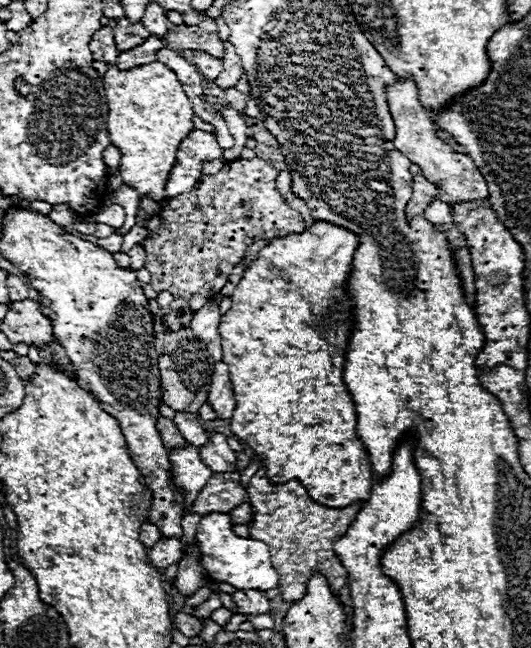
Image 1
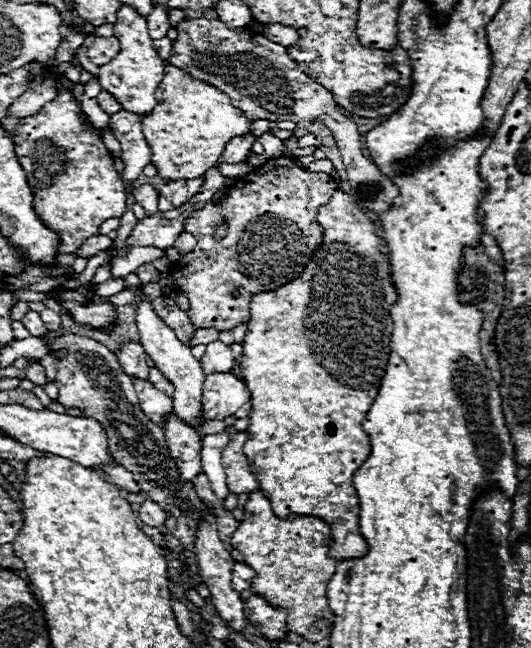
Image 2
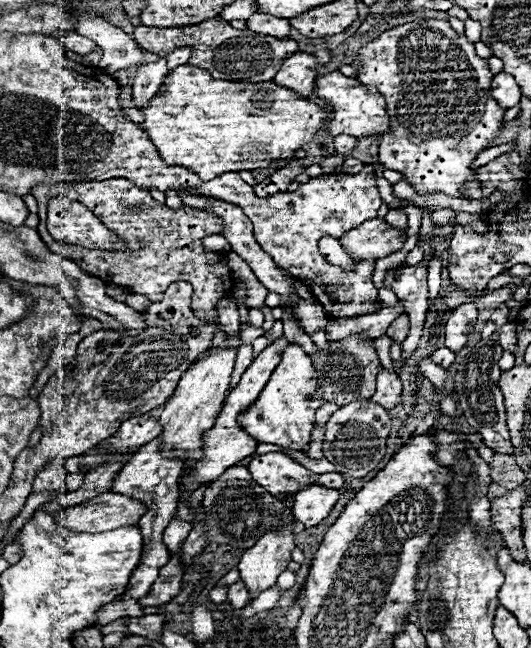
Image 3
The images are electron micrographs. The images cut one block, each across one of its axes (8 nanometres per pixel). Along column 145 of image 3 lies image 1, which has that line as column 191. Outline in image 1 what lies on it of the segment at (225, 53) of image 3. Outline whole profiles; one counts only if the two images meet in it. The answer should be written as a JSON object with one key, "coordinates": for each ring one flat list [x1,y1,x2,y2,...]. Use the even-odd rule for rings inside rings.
{"coordinates":[[206,16,204,22,194,24,194,26,174,26,166,36,166,44,172,50,208,50,208,54,222,58,224,46,222,40,218,38,216,32,216,22,214,18]]}

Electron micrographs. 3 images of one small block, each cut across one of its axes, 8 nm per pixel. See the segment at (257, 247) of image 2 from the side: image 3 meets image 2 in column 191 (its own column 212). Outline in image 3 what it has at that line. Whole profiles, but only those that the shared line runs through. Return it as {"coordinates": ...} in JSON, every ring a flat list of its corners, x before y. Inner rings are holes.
{"coordinates":[[110,178,110,180,100,180,100,182,62,182,62,184,38,184,32,188,32,194,38,200,38,214,40,214,40,222,44,222,44,226,38,226,38,234,42,236,42,240,46,242,46,246,60,254,66,256,70,260,74,260,80,268,84,268,88,274,100,278,106,286,130,286,132,294,142,294,148,300,158,300,162,298,162,294,166,292,166,288,170,286,170,282,190,282,194,288,192,294,192,306,194,306,194,314,198,314,198,318,202,320,216,320,218,314,214,310,216,302,220,298,226,296,226,292,230,292,232,288,232,276,230,276,230,268,228,268,228,258,224,254,218,252,210,252,202,248,202,238,208,234,218,234,218,218,214,218,214,214,206,214,204,210,190,210,188,206,184,206,182,210,170,210,166,206,158,206,148,190,138,190,132,182,126,182,126,178],[56,196,68,196,70,200,76,200,84,206,88,206,106,226,110,226,110,230,114,230,120,238,126,238,128,248,126,252,122,250,86,250,80,246,70,246,64,242,58,242,50,236,50,232,46,230,46,206,52,198]]}

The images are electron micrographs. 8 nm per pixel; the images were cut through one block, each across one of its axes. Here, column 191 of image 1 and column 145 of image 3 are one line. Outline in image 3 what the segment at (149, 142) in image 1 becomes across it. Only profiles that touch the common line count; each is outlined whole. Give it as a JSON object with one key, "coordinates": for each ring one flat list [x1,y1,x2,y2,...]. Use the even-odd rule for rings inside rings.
{"coordinates":[[182,64,176,70,168,72,160,90,154,98,142,106,144,122,140,128,150,136,162,160,170,166,184,166,198,174,202,180,216,178,230,170,256,170,266,168,272,160,290,158,294,156,304,144,308,144,318,128,324,126,328,120,328,110,304,100,302,96,290,92,288,88,276,86,274,82,228,82,228,80,214,80,210,72]]}

